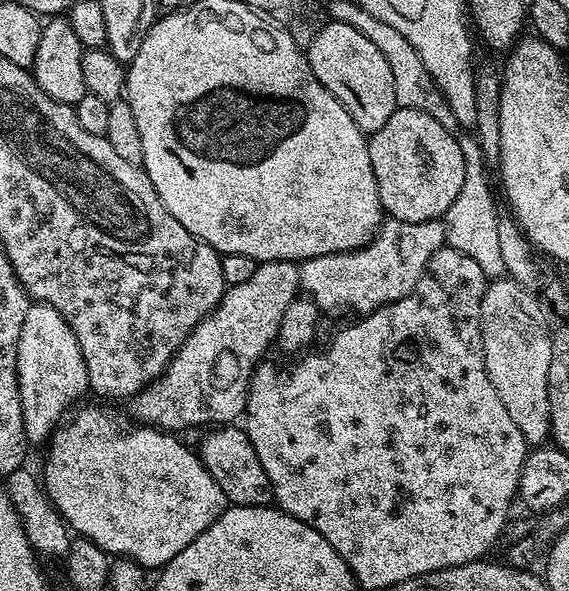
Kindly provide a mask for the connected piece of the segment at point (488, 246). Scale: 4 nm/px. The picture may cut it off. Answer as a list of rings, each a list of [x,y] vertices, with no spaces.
[[[462,132],[457,135],[457,138],[462,158],[465,161],[466,173],[463,176],[462,189],[444,217],[445,241],[447,245],[477,261],[487,279],[503,277],[505,264],[501,255],[498,231],[501,213],[496,206],[496,200],[486,174],[488,166],[482,156],[481,146],[473,133]]]

